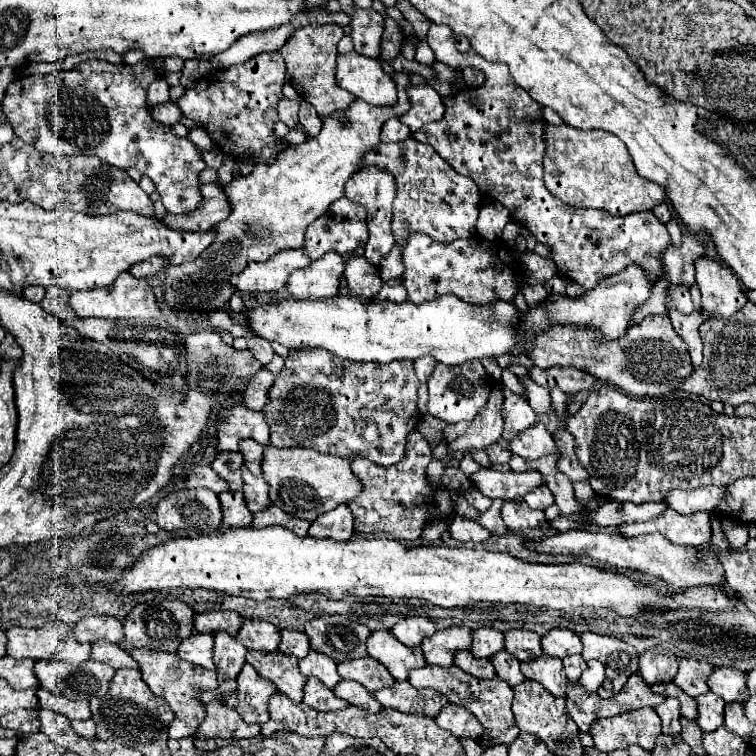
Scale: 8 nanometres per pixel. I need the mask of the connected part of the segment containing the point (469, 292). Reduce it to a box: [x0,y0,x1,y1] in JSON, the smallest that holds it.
[400,233,521,305]

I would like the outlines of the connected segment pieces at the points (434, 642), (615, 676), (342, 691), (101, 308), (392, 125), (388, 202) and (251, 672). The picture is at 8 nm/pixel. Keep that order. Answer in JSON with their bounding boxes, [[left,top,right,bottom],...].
[[422,627,472,667],[582,631,638,691],[334,681,382,713],[70,273,160,317],[382,119,410,143],[346,165,396,265],[226,665,276,725]]

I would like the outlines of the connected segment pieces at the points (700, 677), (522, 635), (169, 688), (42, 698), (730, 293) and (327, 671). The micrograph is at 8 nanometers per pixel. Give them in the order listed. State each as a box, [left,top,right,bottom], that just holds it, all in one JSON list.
[[674,659,712,697],[504,629,542,661],[130,649,218,739],[38,687,90,721],[694,257,746,319],[300,651,340,689]]

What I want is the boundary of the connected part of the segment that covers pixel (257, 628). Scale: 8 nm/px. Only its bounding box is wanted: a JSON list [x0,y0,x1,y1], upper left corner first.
[236,619,280,651]

